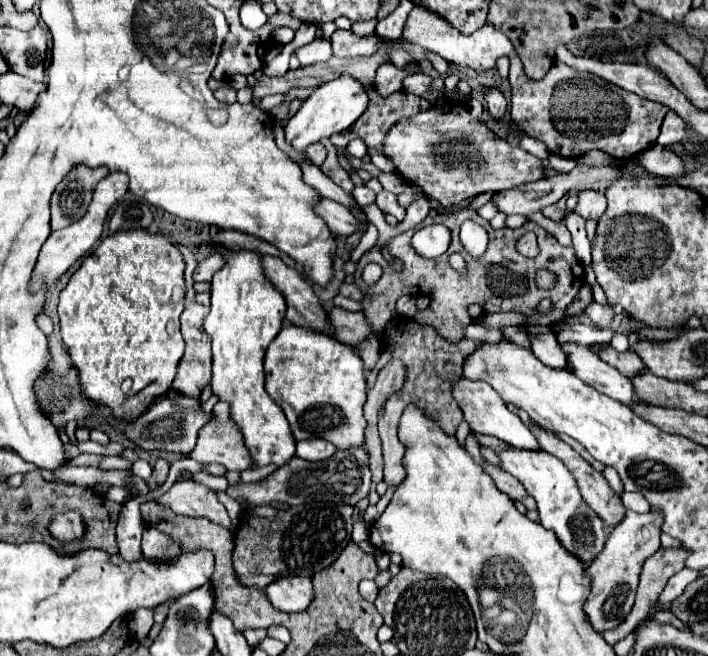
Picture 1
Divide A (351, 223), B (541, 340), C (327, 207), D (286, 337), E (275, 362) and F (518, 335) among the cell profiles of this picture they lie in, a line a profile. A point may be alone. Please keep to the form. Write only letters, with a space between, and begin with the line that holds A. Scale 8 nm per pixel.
A C
B
D E
F

